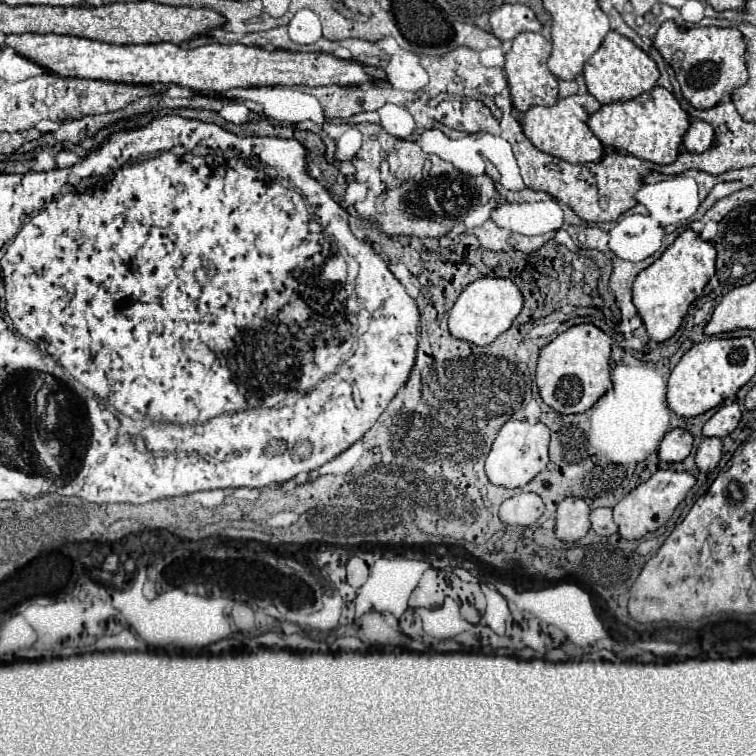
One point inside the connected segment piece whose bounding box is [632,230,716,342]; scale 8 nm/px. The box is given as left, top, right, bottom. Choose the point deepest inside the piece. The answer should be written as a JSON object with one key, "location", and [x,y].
{"location":[662,293]}

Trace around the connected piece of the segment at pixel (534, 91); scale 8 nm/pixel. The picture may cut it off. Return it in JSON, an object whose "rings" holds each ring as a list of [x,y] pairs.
{"rings":[[[522,32],[512,40],[512,48],[506,54],[506,78],[512,96],[512,106],[518,112],[526,112],[532,106],[552,106],[558,102],[558,80],[550,74],[546,62],[552,54],[552,37],[548,40],[538,32]]]}

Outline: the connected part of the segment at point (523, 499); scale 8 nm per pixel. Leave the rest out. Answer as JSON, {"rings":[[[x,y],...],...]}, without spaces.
{"rings":[[[520,492],[504,500],[498,516],[504,524],[512,526],[532,526],[544,512],[544,502],[534,492]]]}

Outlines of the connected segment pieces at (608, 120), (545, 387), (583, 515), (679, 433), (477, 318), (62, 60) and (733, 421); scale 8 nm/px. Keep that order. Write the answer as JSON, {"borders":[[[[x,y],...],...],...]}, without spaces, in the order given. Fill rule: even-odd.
{"borders":[[[[654,86],[650,92],[644,92],[634,100],[604,104],[596,114],[590,116],[588,126],[608,148],[624,150],[640,160],[672,164],[680,154],[682,138],[690,126],[690,118],[672,96],[672,92],[662,86]]],[[[578,324],[556,336],[540,350],[536,386],[540,398],[558,414],[580,414],[592,408],[610,388],[610,336],[594,324]]],[[[564,498],[556,510],[556,536],[562,542],[578,542],[590,530],[590,508],[580,498]]],[[[684,428],[670,430],[658,448],[658,458],[662,462],[682,462],[692,450],[692,434]]],[[[480,278],[468,284],[454,302],[448,314],[448,330],[454,338],[466,340],[476,346],[492,344],[502,332],[512,326],[514,318],[522,310],[522,302],[524,298],[520,290],[508,278]]],[[[12,34],[6,36],[6,46],[12,46],[18,54],[46,66],[58,76],[112,80],[126,84],[180,84],[194,90],[224,92],[230,88],[252,88],[252,86],[360,86],[362,82],[374,82],[360,64],[340,60],[324,52],[268,52],[256,46],[242,44],[206,44],[200,48],[182,48],[170,42],[142,44],[142,46],[116,46],[76,36],[60,34]]],[[[736,402],[720,406],[716,410],[716,414],[704,424],[702,434],[706,438],[712,438],[712,436],[724,438],[724,436],[728,436],[736,428],[736,424],[740,422],[740,416],[742,416],[742,412],[740,412],[740,406]]]]}

